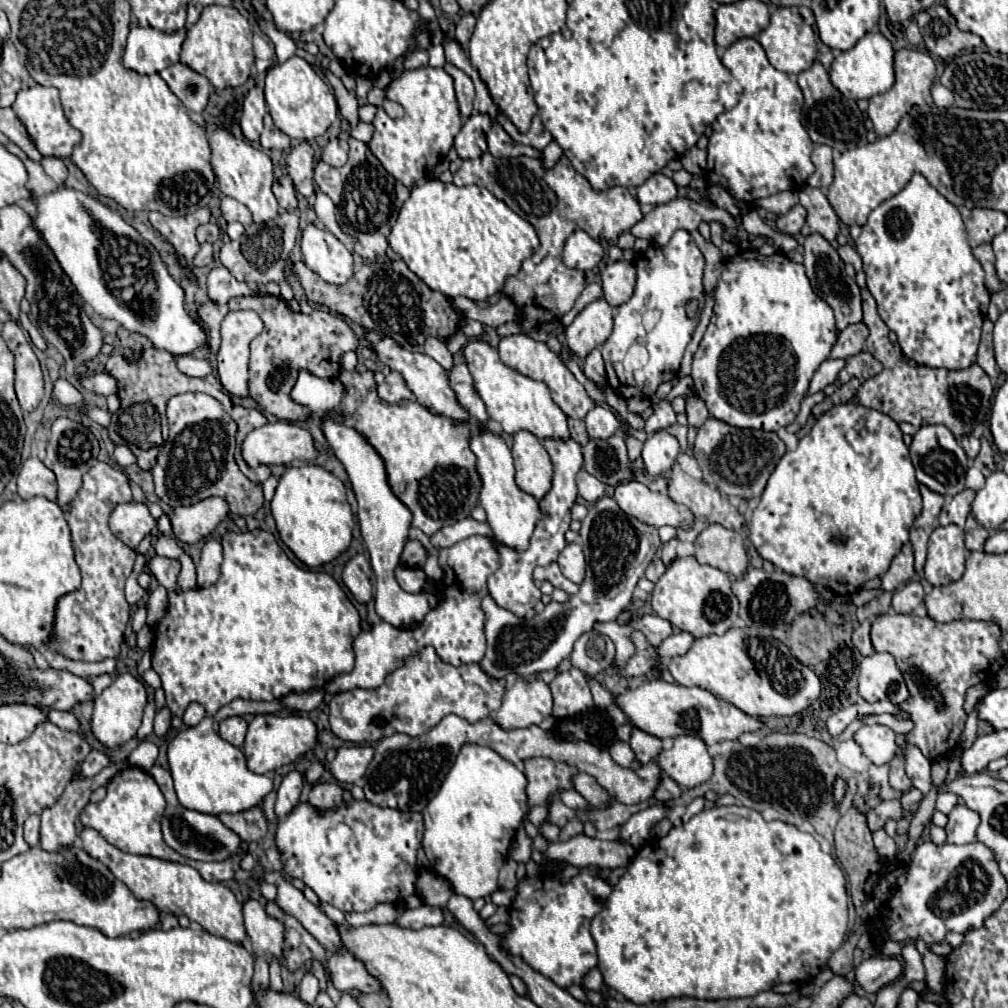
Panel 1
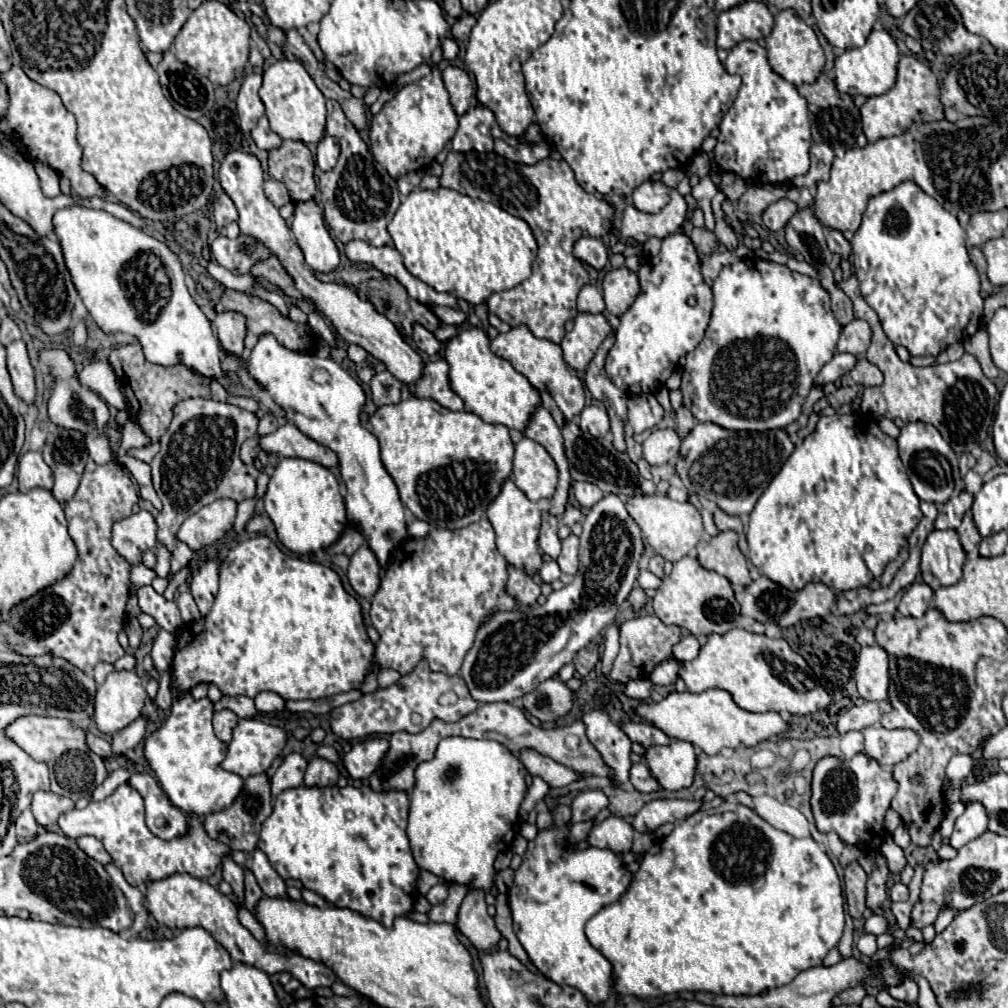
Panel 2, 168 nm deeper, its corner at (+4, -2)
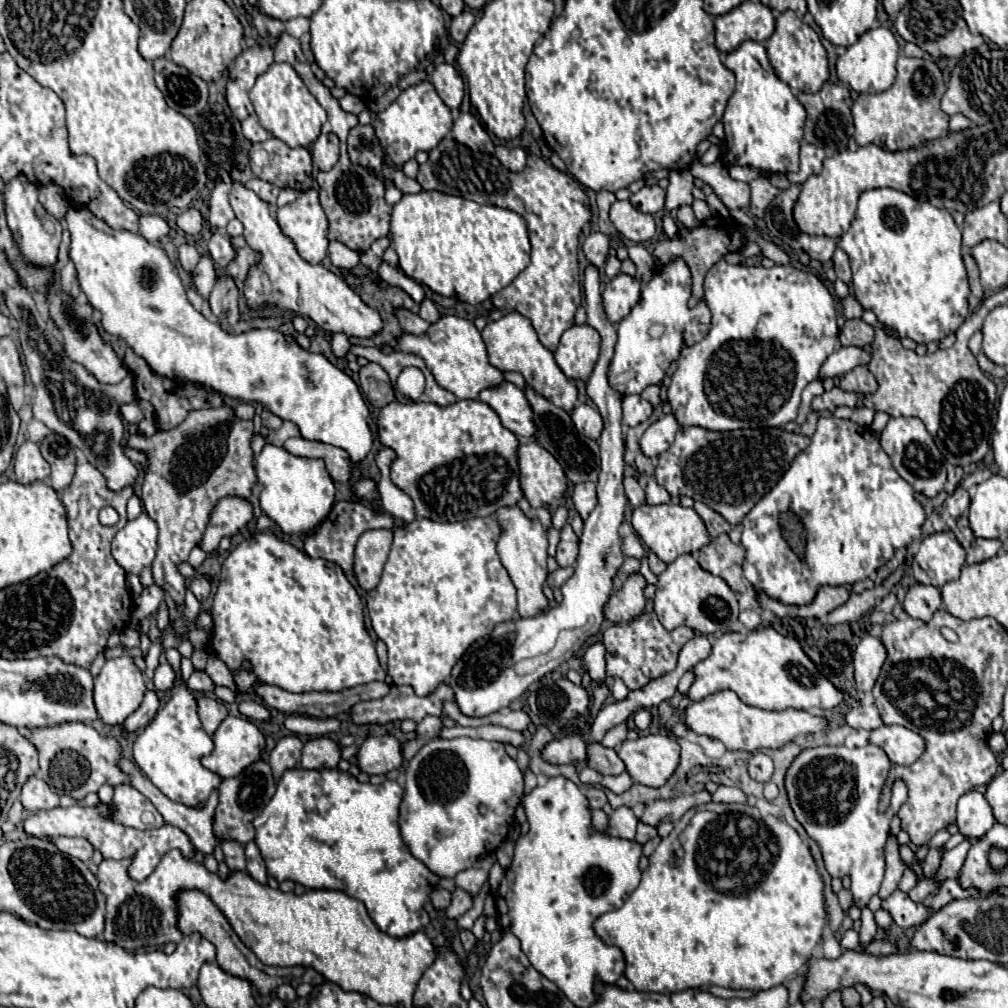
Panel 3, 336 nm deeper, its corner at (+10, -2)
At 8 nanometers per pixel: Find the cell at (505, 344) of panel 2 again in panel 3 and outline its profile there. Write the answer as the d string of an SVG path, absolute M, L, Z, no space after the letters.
M509 312L503 314L499 320L489 322L485 326L485 330L481 332L485 346L487 346L487 354L489 354L489 362L503 370L503 372L519 372L525 376L525 382L539 392L541 396L545 396L547 400L551 400L555 406L563 408L565 412L571 412L577 404L577 388L575 384L561 372L561 368L557 366L553 354L539 342L537 332L533 330L531 322L521 316L519 312Z

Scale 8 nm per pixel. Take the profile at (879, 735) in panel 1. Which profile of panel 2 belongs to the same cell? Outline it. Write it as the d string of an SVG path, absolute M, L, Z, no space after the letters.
M871 726L863 730L863 736L865 752L885 768L893 768L903 762L919 746L919 734L909 728L887 730L883 726Z

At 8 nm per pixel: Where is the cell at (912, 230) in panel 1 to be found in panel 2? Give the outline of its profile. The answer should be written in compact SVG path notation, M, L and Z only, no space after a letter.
M903 182L899 186L895 186L893 190L889 192L881 192L877 196L873 196L869 200L869 206L863 214L863 222L859 226L859 230L855 232L855 236L851 238L851 248L853 248L853 268L855 268L855 276L859 280L859 288L861 288L861 294L865 298L865 302L877 312L881 324L883 324L883 330L887 334L887 338L893 342L893 344L901 344L905 346L913 356L937 356L941 350L945 350L951 342L961 342L965 336L977 332L979 324L981 324L981 316L983 316L983 298L979 294L979 274L975 270L975 266L971 264L969 260L969 254L967 254L967 246L965 246L965 230L961 228L961 224L957 222L957 218L947 212L945 208L941 208L941 204L937 204L937 200L933 200L931 196L927 196L917 184L913 182Z

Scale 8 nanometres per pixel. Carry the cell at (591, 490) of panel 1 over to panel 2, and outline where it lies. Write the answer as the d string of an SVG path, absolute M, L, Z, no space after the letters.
M573 482L573 492L575 492L577 502L583 508L591 508L603 498L603 492L595 484L589 484L589 482Z

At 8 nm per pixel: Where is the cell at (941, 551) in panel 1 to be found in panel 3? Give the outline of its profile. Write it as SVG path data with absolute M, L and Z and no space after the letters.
M953 532L929 534L913 556L913 576L921 584L941 588L943 584L957 580L959 570L965 564L965 550L955 540Z

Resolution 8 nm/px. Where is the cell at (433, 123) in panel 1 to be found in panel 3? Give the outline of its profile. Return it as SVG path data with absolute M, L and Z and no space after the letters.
M423 80L415 86L409 86L399 94L395 102L391 102L383 112L377 114L377 120L373 122L377 140L391 162L401 168L405 162L413 160L417 152L421 150L433 150L449 132L453 126L451 110L443 104L439 94L435 92L435 86L429 80Z

